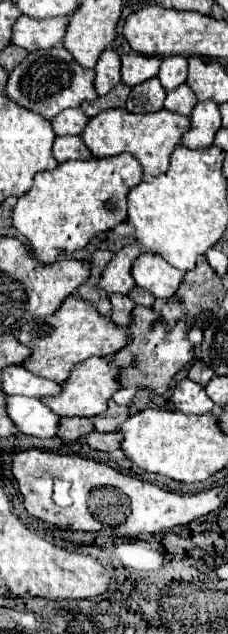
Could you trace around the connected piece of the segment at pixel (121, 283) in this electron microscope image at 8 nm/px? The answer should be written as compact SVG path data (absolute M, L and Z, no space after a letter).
M138 244L124 246L120 252L116 252L114 258L110 260L110 264L106 266L104 274L102 274L100 288L106 290L108 294L112 294L112 292L128 294L136 286L130 270L132 270L132 262L138 258L138 254L140 254Z

